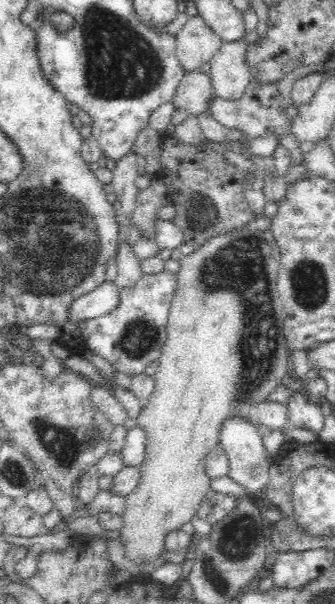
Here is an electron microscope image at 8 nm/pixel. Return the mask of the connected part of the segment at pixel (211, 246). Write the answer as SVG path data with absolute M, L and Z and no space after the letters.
M248 224L240 230L230 231L219 234L217 237L210 238L202 246L199 246L191 254L183 255L179 258L179 271L176 272L178 284L175 288L174 298L171 299L170 312L168 315L167 331L168 336L163 344L163 348L158 358L159 366L154 374L155 388L153 394L147 399L146 403L140 410L136 418L136 424L139 425L146 434L146 451L143 463L140 465L139 484L126 495L126 504L122 512L122 519L125 520L125 526L121 530L121 540L125 544L127 558L137 562L137 564L153 564L155 558L161 556L163 552L163 540L171 531L181 529L185 523L189 523L191 517L196 514L199 504L203 497L210 491L210 476L206 474L206 458L208 453L218 444L219 431L222 423L226 419L235 418L239 412L239 404L262 403L270 392L277 390L278 385L287 381L287 359L290 358L291 352L287 350L284 333L282 330L283 318L285 315L284 306L280 299L277 283L280 260L273 256L274 246L268 241L268 235L259 231Z

